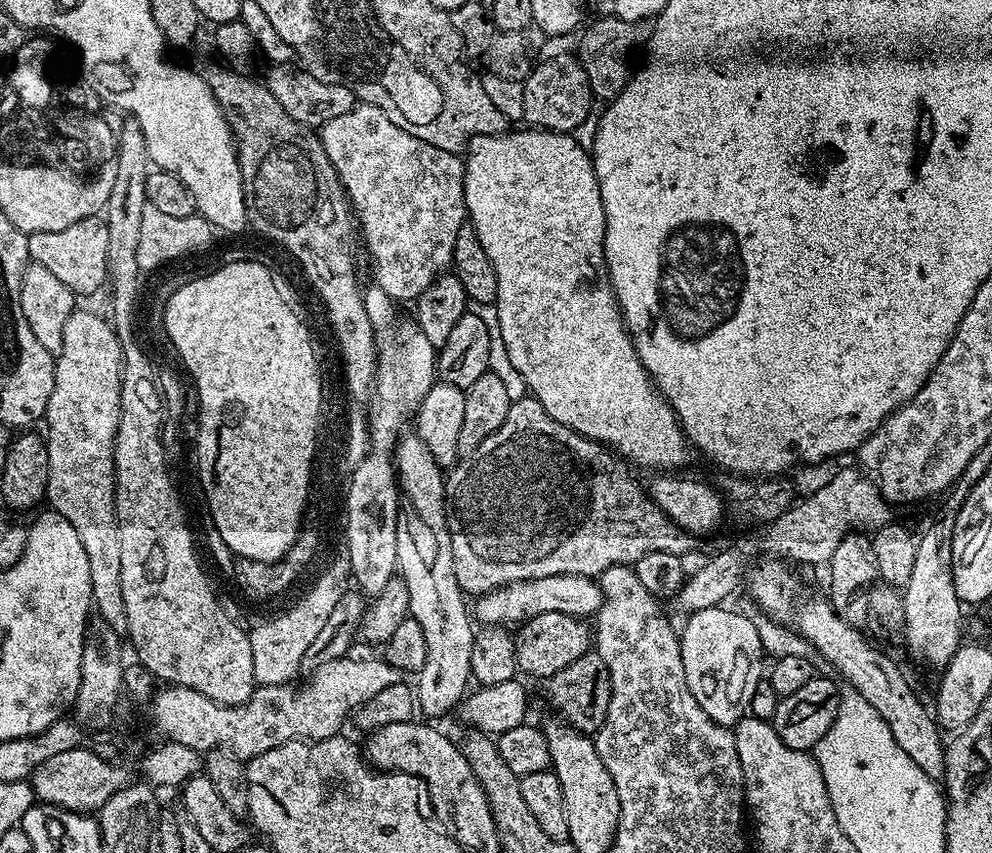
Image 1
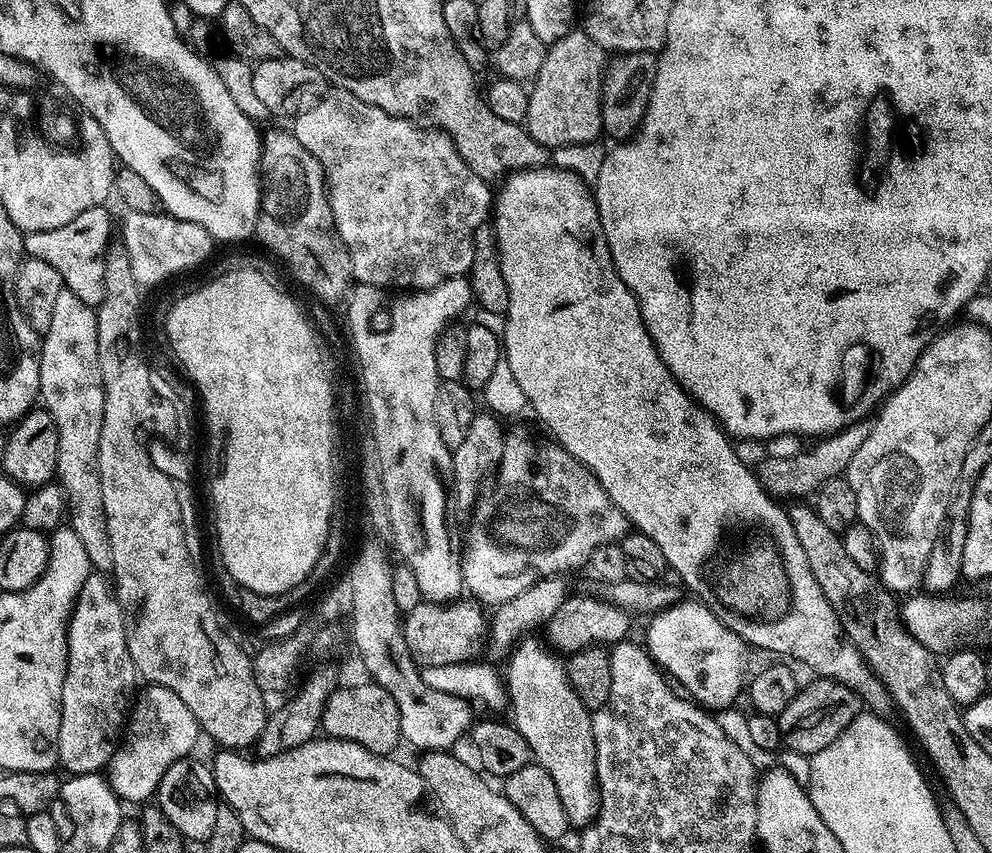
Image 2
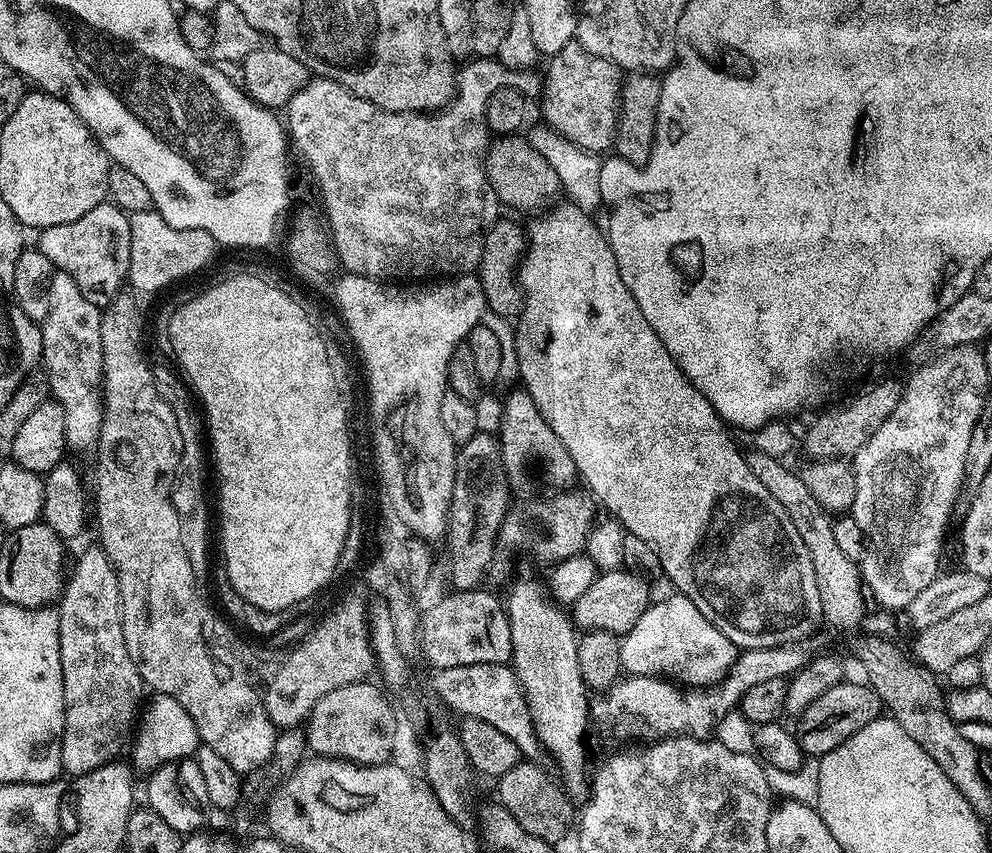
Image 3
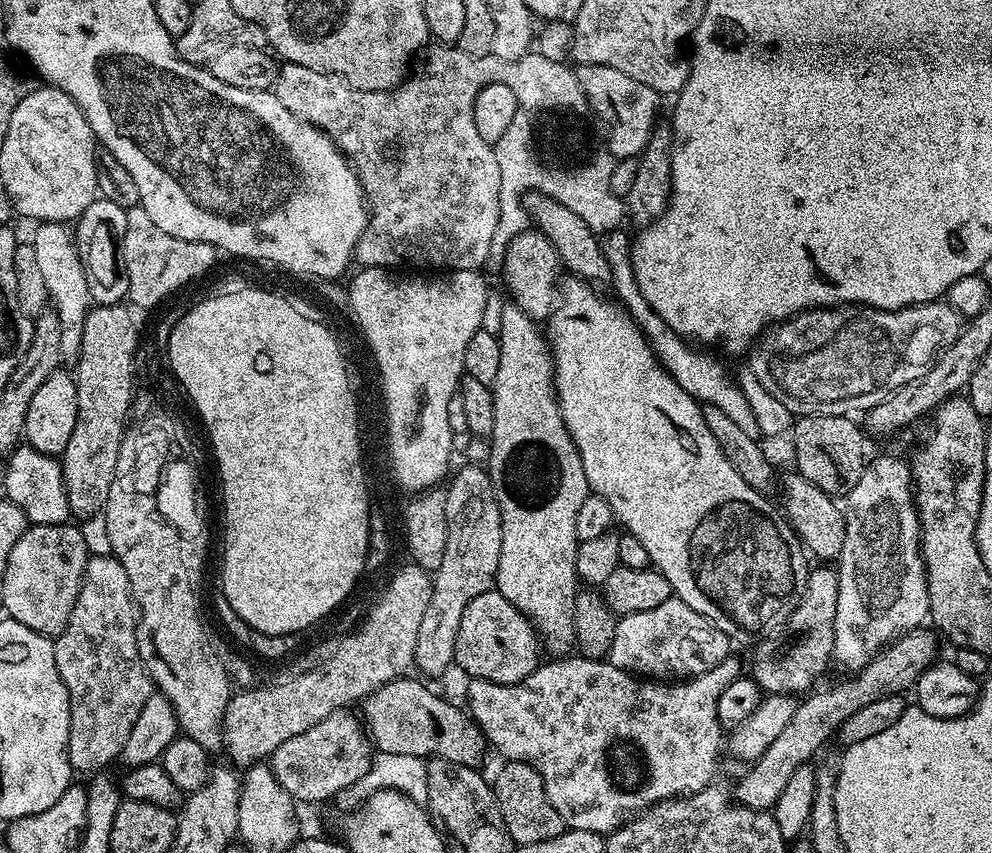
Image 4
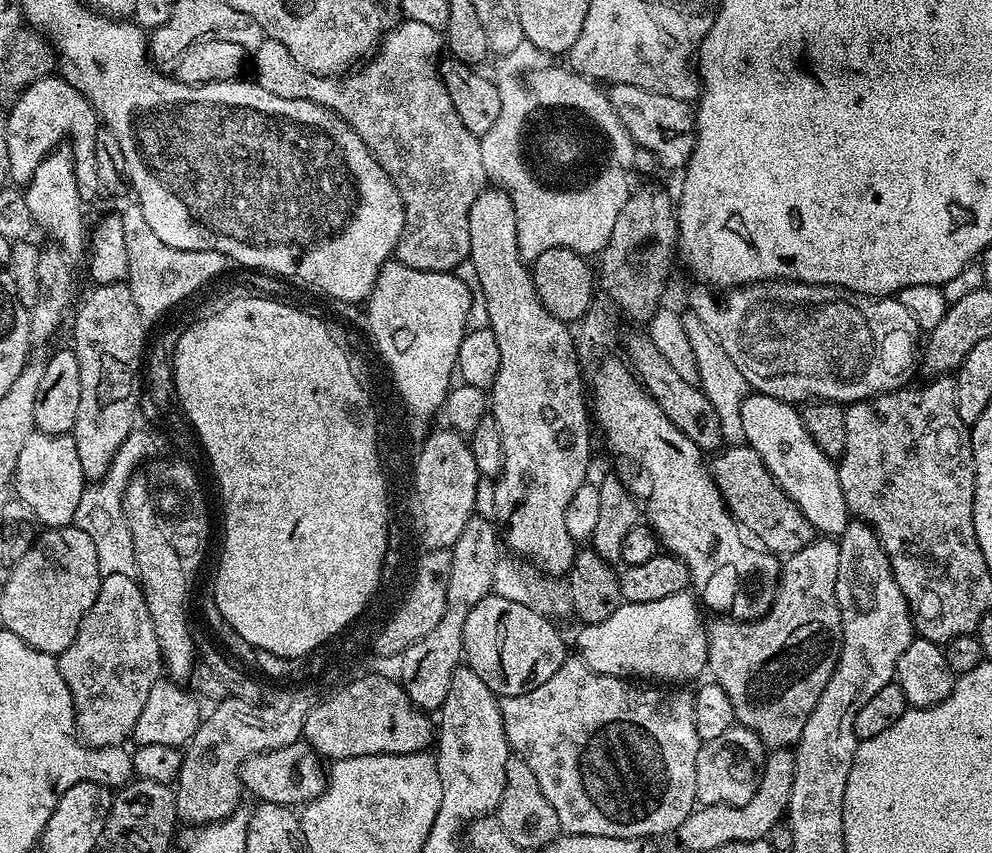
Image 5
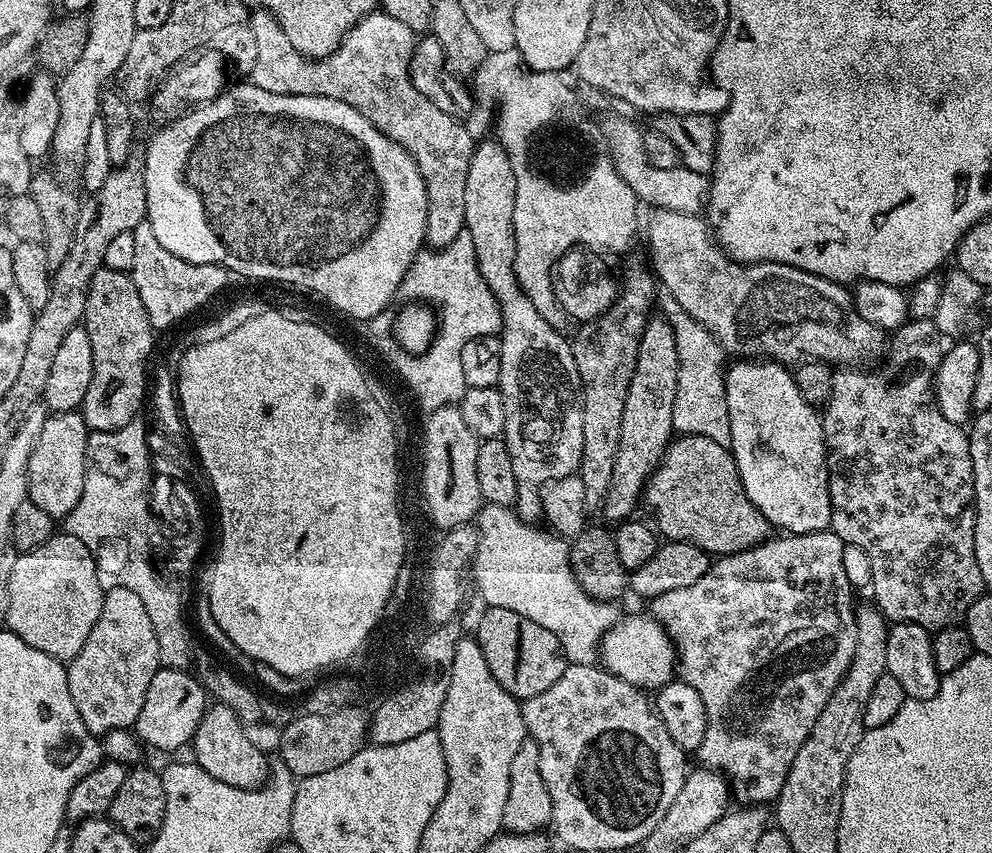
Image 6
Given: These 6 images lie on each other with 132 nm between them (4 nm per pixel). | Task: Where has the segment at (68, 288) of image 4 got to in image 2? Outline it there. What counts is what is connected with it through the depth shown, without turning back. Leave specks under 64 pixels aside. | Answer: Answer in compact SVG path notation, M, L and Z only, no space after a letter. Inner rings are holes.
M65 290L58 294L54 315L50 318L50 330L43 333L40 345L40 395L43 411L54 418L58 426L58 462L55 479L64 491L66 520L78 534L90 558L93 569L100 574L111 573L114 566L114 550L110 550L110 534L106 530L106 510L102 506L102 482L98 474L98 438L102 434L104 413L104 383L102 370L98 366L98 322L96 308L82 302L78 294Z

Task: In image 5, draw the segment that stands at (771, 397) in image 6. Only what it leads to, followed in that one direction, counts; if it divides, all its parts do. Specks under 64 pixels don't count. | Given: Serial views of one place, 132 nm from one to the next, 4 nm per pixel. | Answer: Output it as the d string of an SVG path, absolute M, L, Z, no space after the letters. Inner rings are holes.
M749 395L742 404L742 434L747 447L759 454L766 470L770 470L770 474L776 479L778 486L796 503L798 510L802 510L806 522L810 522L810 526L815 528L821 537L839 538L848 529L850 513L846 506L846 498L842 494L842 482L838 482L836 464L833 457L818 450L818 442L814 442L814 438L810 438L804 425L801 409L797 405L787 404L778 398L769 396Z

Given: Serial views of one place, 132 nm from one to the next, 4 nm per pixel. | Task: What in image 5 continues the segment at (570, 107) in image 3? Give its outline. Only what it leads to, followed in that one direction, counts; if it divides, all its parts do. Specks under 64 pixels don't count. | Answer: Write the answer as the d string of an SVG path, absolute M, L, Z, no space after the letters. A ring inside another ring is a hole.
M614 84L607 91L608 104L617 116L615 119L630 130L630 138L637 148L650 150L661 169L683 170L687 166L696 145L696 113L689 101L642 90L642 86Z

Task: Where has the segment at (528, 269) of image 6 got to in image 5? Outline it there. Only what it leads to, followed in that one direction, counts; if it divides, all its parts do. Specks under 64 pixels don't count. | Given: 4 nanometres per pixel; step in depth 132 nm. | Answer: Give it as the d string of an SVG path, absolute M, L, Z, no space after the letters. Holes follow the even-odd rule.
M524 39L522 46L515 48L511 56L499 61L500 65L496 68L494 79L498 94L502 98L502 114L498 114L498 122L494 122L494 126L490 126L490 130L486 130L486 134L479 137L485 177L503 188L514 202L518 226L518 250L525 262L536 260L538 254L546 254L546 250L551 248L575 248L581 254L588 254L588 251L592 251L593 254L599 253L608 245L610 234L614 234L614 222L618 214L622 214L622 206L626 206L630 195L630 187L628 188L630 176L627 171L608 172L608 176L604 176L604 180L596 184L596 188L588 188L588 192L580 192L580 196L552 196L552 192L540 192L540 188L536 188L536 184L532 184L532 180L524 176L524 168L520 168L520 160L516 160L516 123L520 120L522 111L522 105L520 105L522 94L518 82L522 79L523 72L520 71L523 68L535 69L541 60L541 52L531 42Z

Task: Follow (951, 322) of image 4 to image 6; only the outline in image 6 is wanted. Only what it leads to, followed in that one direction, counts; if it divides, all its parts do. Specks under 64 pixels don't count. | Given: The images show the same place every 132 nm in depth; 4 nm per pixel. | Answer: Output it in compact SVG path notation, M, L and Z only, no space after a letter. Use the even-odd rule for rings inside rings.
M661 208L651 209L650 215L648 252L652 255L651 271L663 291L665 288L669 292L667 295L676 300L690 318L702 322L729 357L767 358L785 366L795 365L805 358L829 366L868 366L885 355L885 329L874 322L866 322L866 318L858 314L852 304L852 292L844 289L847 287L843 283L803 272L789 264L740 264L731 260L716 243L707 219Z

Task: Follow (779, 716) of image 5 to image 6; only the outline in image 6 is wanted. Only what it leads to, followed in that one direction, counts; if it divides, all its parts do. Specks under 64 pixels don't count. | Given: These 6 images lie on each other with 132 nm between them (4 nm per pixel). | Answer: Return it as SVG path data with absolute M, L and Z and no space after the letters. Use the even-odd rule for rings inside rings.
M825 530L822 532L807 532L806 534L780 534L775 538L769 538L764 543L754 546L753 548L747 548L741 552L735 552L729 556L719 557L709 568L706 570L706 574L702 574L702 578L698 578L698 582L694 582L690 586L681 586L679 590L670 590L667 594L658 594L658 598L654 598L650 601L651 619L655 620L664 630L664 635L672 641L677 653L678 653L678 672L684 681L690 686L694 686L694 690L698 690L698 694L702 698L702 706L706 706L706 738L702 738L702 746L697 748L694 756L695 759L700 759L699 763L703 767L711 768L725 777L731 778L736 776L736 780L740 784L744 784L744 796L749 805L752 806L768 806L775 802L780 796L782 786L786 786L786 778L790 774L790 770L794 766L794 758L798 754L798 750L802 746L802 742L806 742L806 738L810 734L810 730L814 730L814 722L818 722L818 714L822 714L822 710L826 706L826 702L830 702L830 694L834 694L834 690L838 686L838 682L842 682L842 678L846 674L846 670L850 666L850 662L854 658L854 646L856 645L856 639L858 638L858 626L856 625L856 613L858 611L858 604L852 601L852 580L848 577L848 568L844 565L844 551L846 551L846 545L844 541L838 538L838 534L831 530Z

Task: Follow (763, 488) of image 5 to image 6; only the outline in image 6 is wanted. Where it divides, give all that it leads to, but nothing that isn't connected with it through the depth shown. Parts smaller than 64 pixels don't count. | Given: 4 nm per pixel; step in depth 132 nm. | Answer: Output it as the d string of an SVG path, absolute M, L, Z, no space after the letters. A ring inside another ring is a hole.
M684 434L673 439L665 448L656 471L648 477L642 500L645 505L648 503L652 511L651 523L665 541L693 544L716 558L758 546L770 536L767 518L756 509L754 502L750 502L750 498L746 498L746 490L731 451L725 445L714 442L714 438Z

